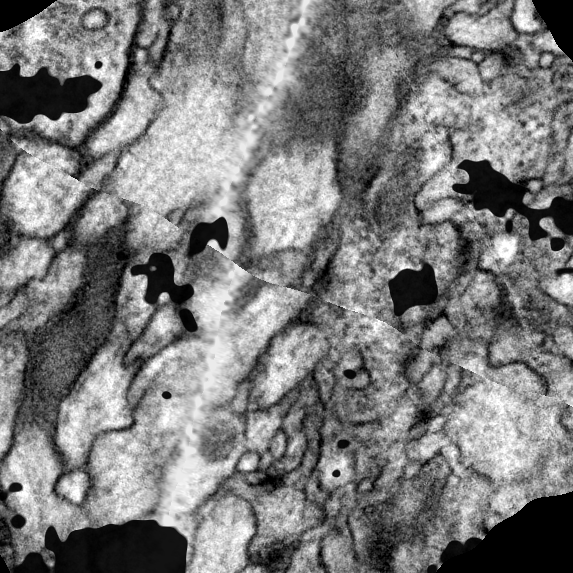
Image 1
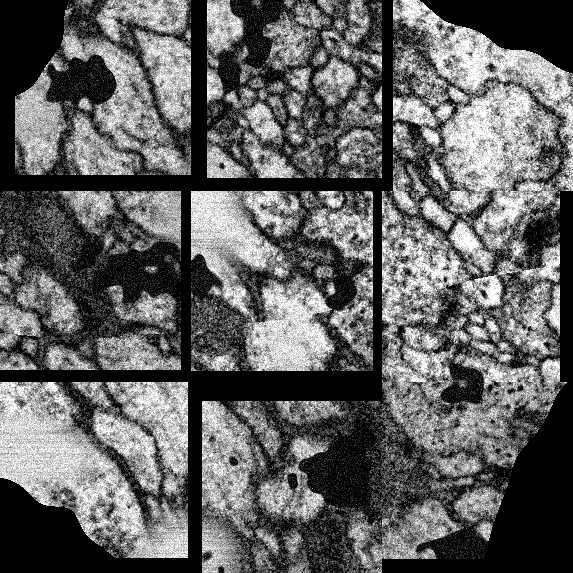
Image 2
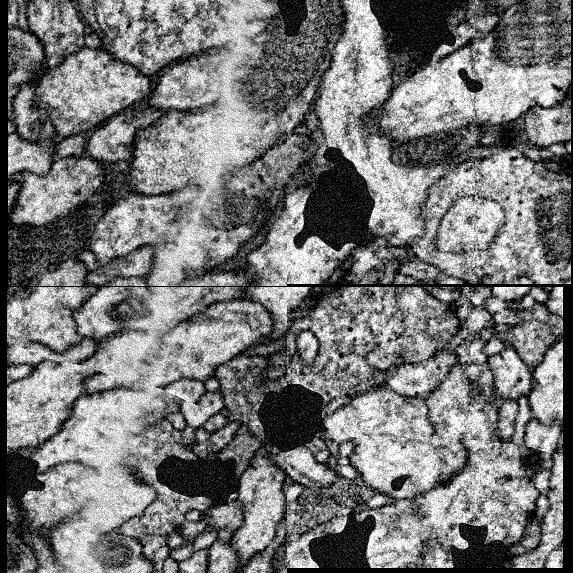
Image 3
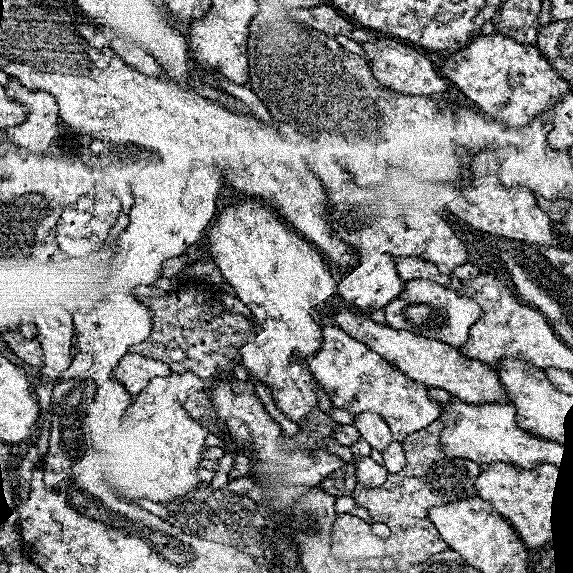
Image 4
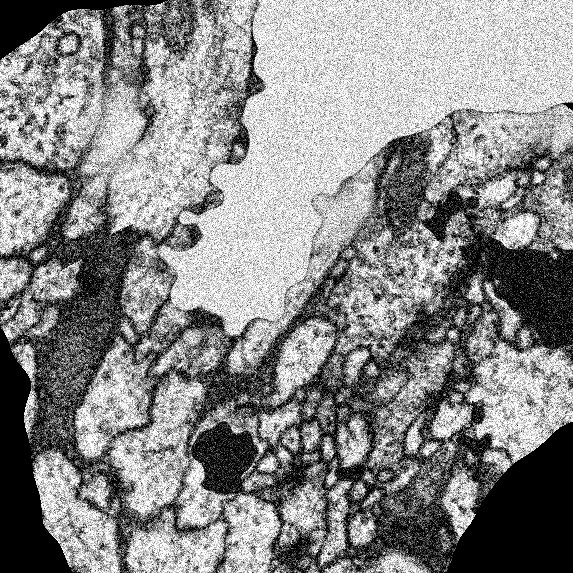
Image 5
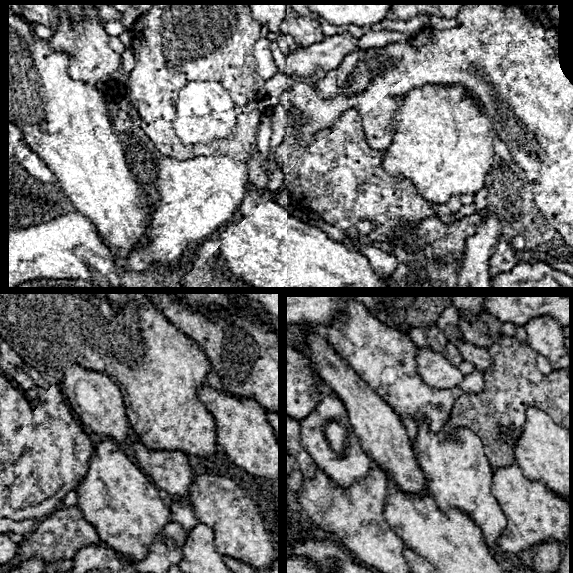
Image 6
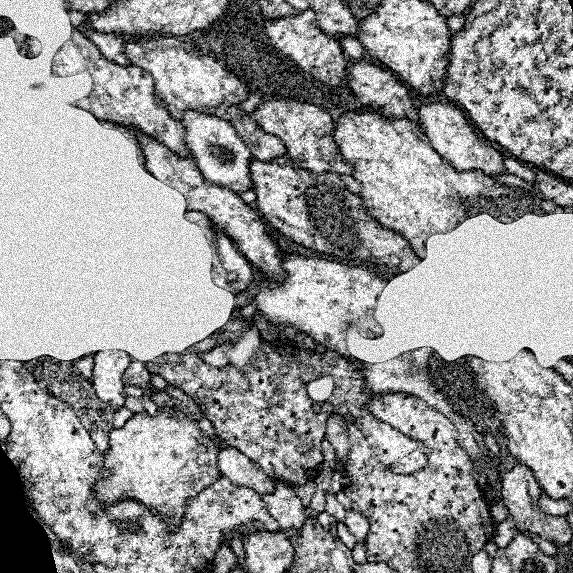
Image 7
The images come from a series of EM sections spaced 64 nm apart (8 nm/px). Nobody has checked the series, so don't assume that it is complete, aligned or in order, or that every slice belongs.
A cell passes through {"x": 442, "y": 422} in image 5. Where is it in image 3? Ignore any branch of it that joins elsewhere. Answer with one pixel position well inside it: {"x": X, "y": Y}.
{"x": 297, "y": 462}

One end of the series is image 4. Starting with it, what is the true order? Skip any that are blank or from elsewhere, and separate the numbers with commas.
4, 6, 3, 7, 2, 1, 5

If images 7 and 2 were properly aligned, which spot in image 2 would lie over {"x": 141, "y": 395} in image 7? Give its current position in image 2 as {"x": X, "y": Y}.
{"x": 416, "y": 140}

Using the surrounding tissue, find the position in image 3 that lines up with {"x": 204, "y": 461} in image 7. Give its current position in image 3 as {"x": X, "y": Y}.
{"x": 398, "y": 409}

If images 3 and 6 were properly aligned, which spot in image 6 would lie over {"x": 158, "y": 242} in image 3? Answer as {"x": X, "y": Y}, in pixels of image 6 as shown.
{"x": 258, "y": 408}

